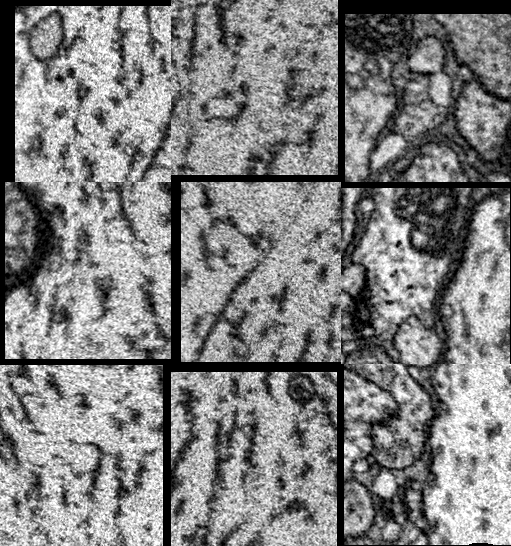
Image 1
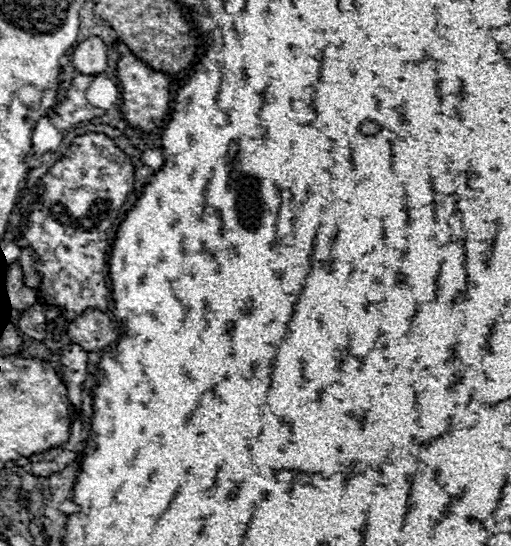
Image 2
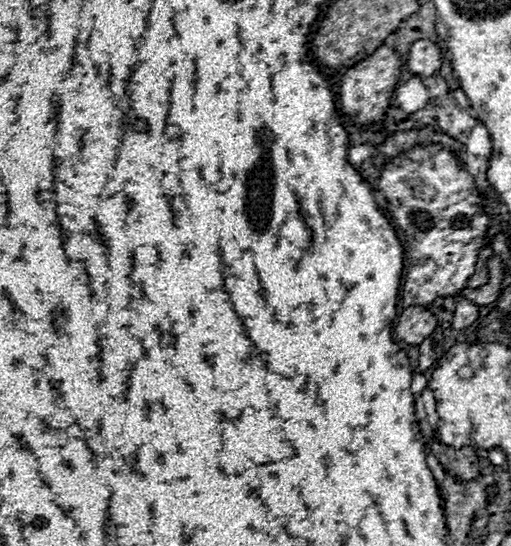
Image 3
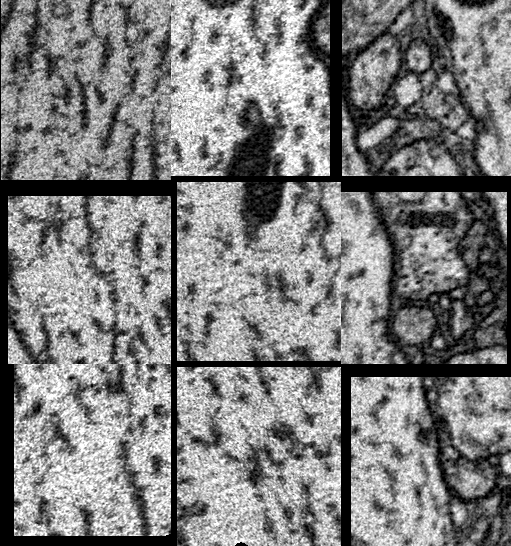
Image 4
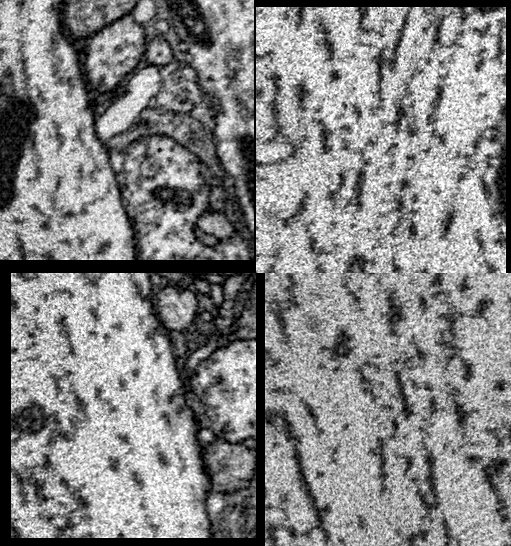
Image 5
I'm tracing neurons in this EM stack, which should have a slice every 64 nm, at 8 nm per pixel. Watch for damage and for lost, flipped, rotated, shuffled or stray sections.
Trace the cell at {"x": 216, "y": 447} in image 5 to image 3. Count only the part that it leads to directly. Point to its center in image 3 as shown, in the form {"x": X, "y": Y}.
{"x": 463, "y": 465}

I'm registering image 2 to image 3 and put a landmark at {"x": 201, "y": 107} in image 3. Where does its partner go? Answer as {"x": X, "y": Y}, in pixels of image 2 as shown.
{"x": 306, "y": 107}

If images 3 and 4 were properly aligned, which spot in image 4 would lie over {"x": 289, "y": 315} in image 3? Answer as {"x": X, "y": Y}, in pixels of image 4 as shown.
{"x": 283, "y": 300}

